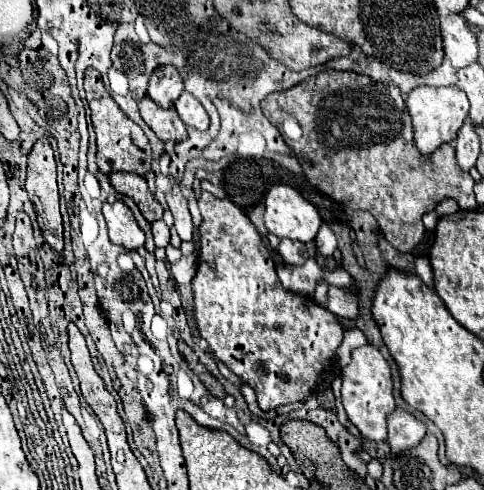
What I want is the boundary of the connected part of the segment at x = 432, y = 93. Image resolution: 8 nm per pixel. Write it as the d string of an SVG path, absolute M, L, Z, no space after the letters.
M414 87L406 97L406 107L414 125L414 141L422 155L434 153L442 143L450 143L456 139L458 129L462 127L468 115L468 99L466 93L458 87Z

